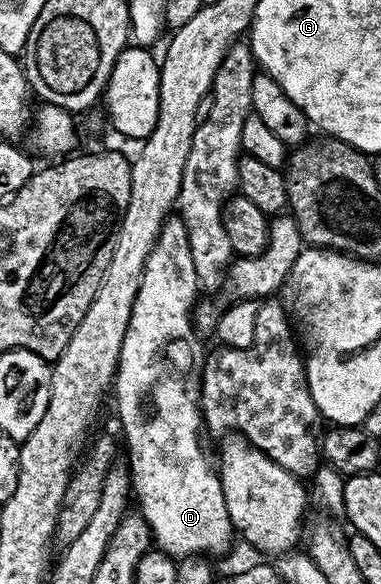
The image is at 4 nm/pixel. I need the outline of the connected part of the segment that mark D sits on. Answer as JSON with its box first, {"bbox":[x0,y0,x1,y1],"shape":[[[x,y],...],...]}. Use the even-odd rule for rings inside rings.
{"bbox":[115,217,235,557],"shape":[[[170,217],[165,220],[161,227],[159,237],[147,257],[147,265],[143,269],[143,277],[139,281],[139,293],[135,297],[135,305],[131,309],[131,321],[127,333],[123,337],[123,349],[121,359],[117,362],[117,373],[115,376],[115,391],[117,387],[117,415],[121,418],[121,427],[125,430],[125,443],[129,446],[129,460],[127,466],[131,476],[131,491],[135,496],[135,503],[139,506],[139,513],[147,521],[151,532],[151,539],[160,550],[167,555],[174,557],[214,557],[221,555],[235,540],[235,532],[231,525],[231,517],[227,513],[227,501],[223,497],[223,485],[221,484],[220,474],[209,464],[209,459],[205,456],[205,451],[201,448],[201,431],[203,432],[203,420],[201,417],[201,371],[205,368],[206,348],[201,348],[202,336],[196,327],[193,326],[194,306],[198,302],[199,284],[195,265],[191,261],[191,249],[187,241],[187,229],[179,217]],[[149,395],[149,403],[153,406],[153,412],[146,417],[141,412],[141,406],[145,403],[145,398]]]}

